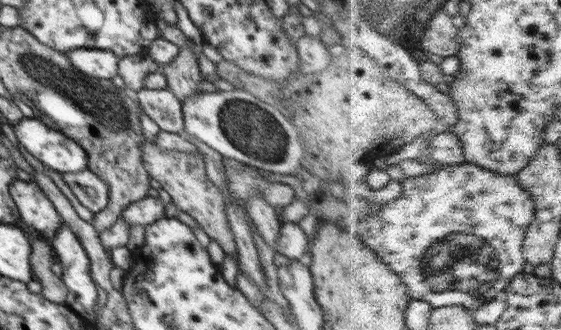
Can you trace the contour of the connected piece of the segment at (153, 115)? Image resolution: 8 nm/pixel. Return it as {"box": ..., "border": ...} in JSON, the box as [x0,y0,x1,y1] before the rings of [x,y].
{"box":[134,88,184,134],"border":[[[142,88],[134,94],[136,102],[160,130],[180,134],[184,131],[182,102],[170,89]]]}

